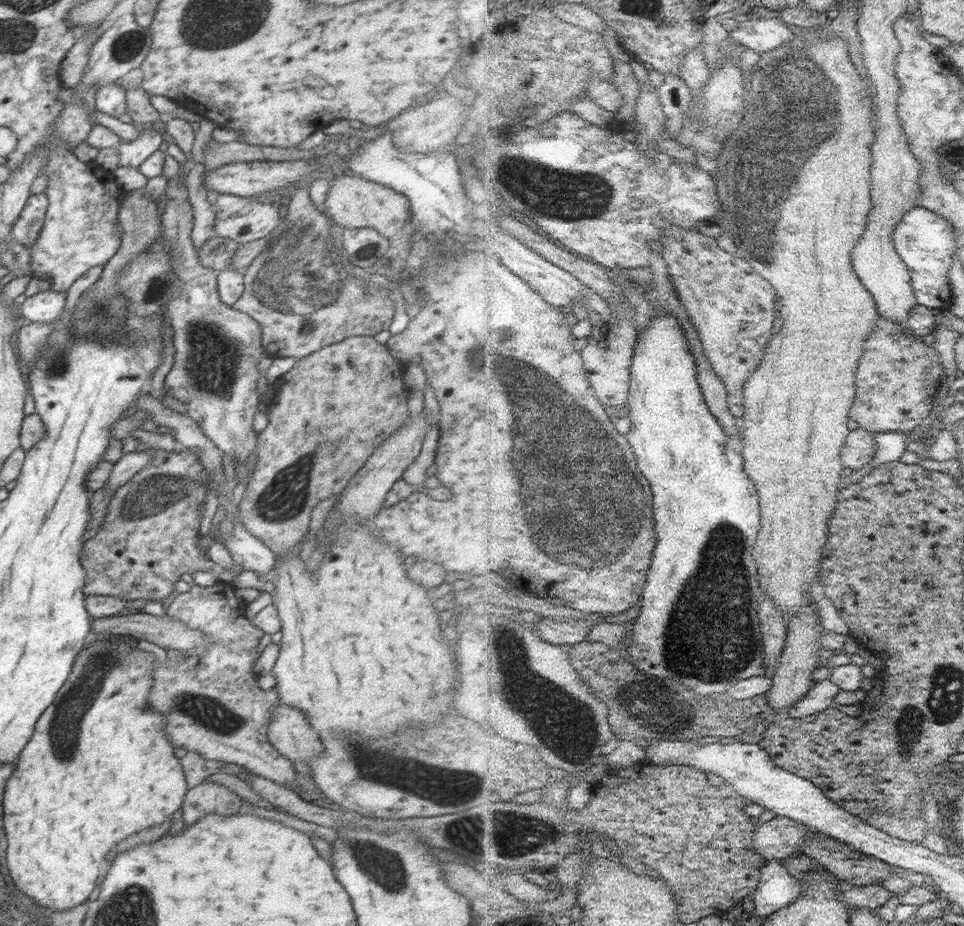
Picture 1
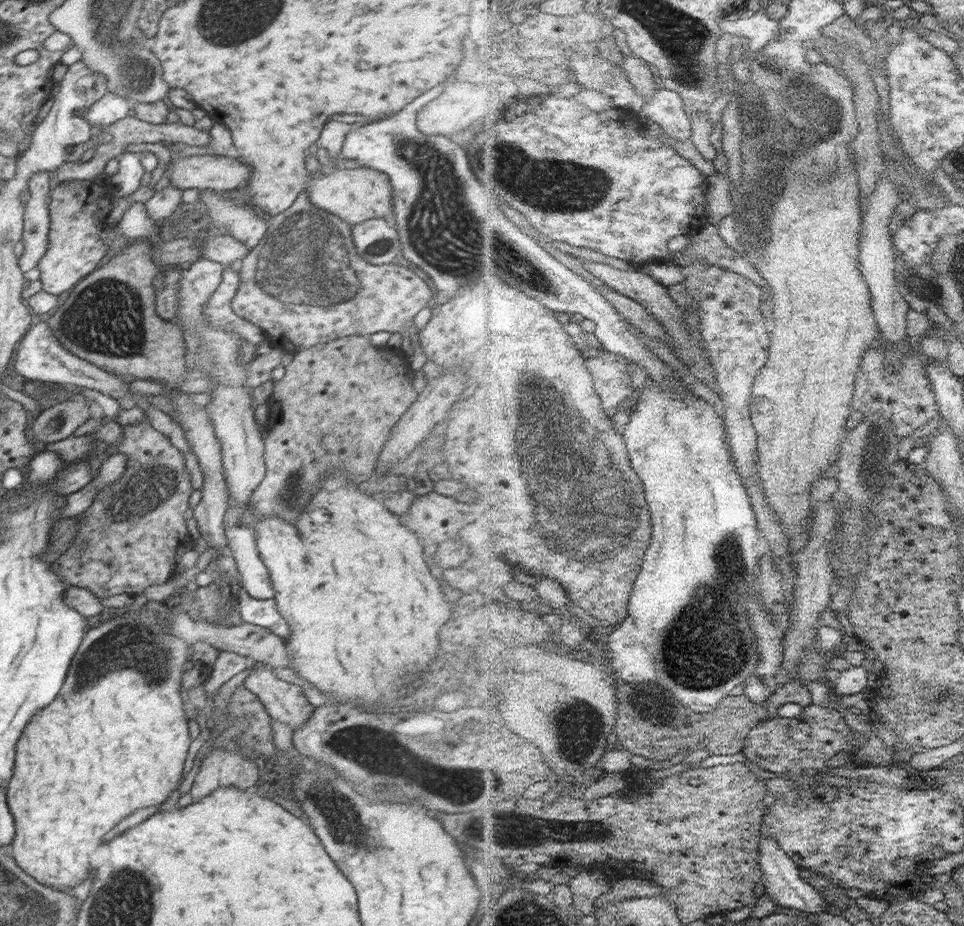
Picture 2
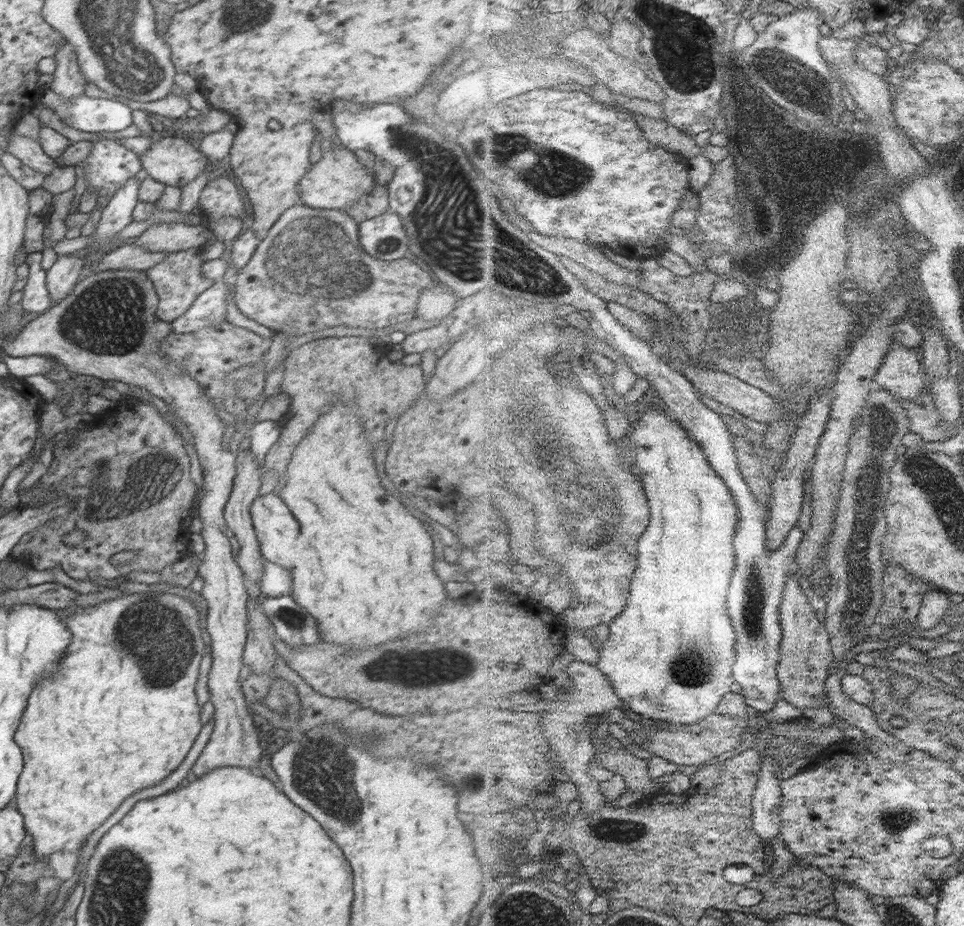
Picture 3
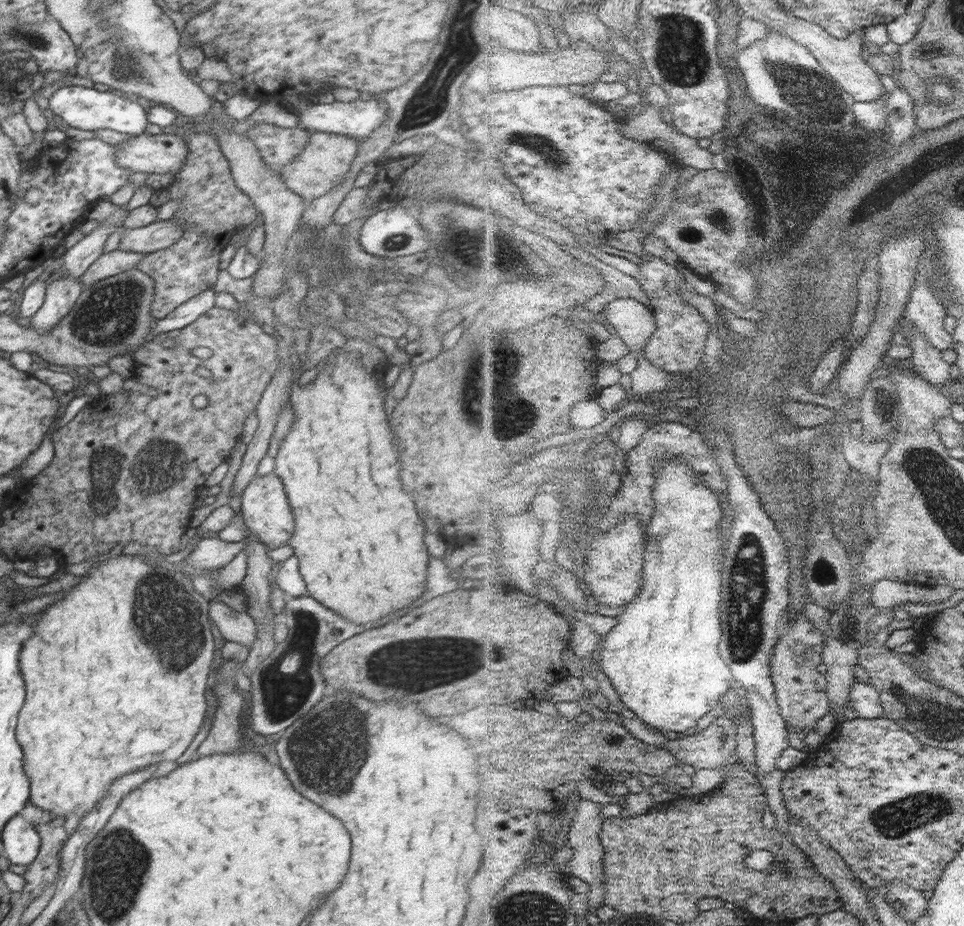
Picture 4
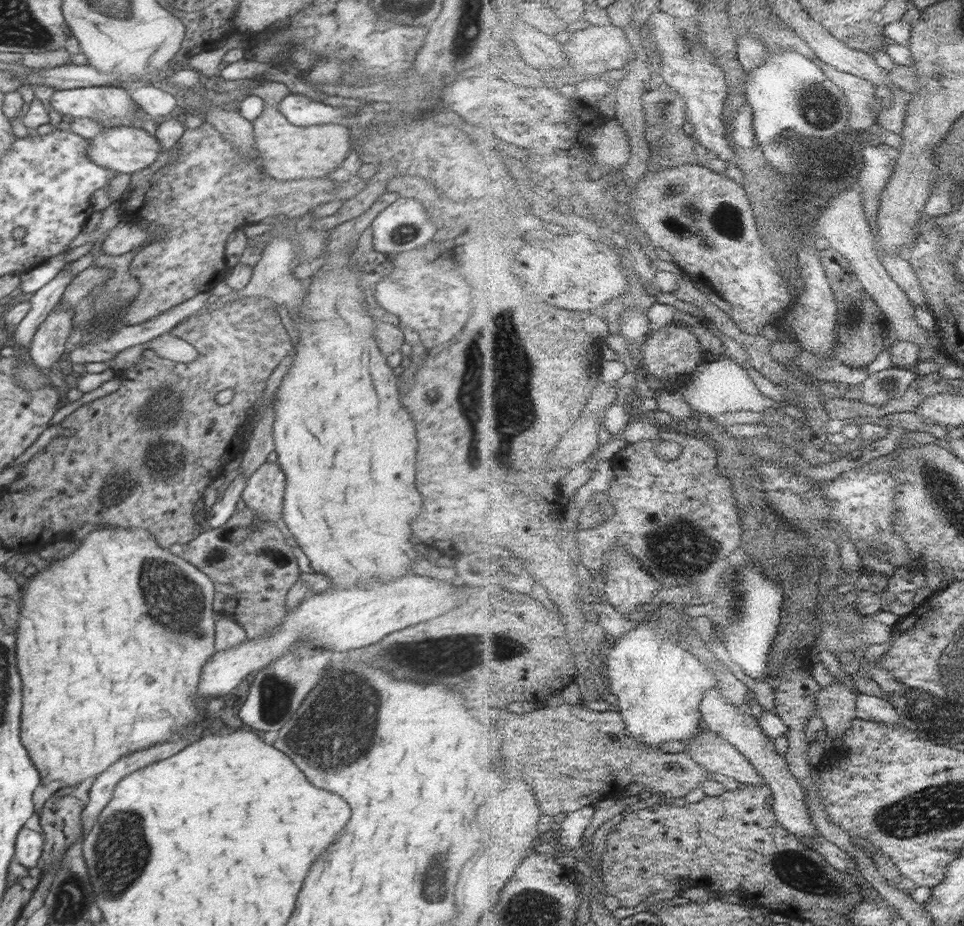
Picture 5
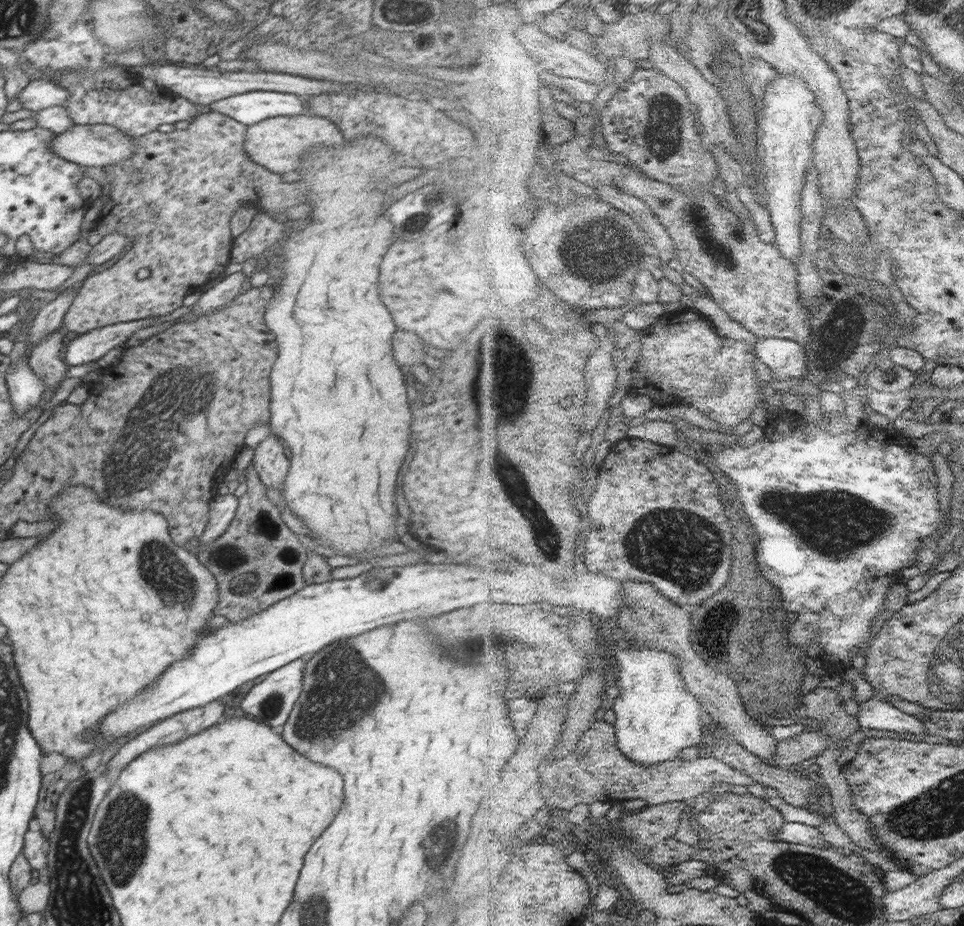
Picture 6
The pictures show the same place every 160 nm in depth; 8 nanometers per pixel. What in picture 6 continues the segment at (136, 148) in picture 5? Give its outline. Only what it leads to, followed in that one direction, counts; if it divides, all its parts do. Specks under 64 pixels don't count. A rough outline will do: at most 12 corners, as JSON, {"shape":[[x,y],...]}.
{"shape":[[106,124],[54,134],[67,161],[110,167],[135,154],[134,138]]}

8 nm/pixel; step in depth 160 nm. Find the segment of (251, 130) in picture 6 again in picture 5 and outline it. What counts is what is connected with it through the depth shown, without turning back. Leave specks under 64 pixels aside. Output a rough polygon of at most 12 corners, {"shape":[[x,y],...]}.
{"shape":[[266,81],[254,148],[278,180],[326,177],[352,150],[347,124],[295,126]]}

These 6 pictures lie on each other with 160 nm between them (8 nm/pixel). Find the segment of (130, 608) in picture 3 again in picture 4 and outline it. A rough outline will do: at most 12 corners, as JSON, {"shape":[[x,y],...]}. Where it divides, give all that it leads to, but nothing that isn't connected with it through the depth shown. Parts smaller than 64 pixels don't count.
{"shape":[[150,557],[32,618],[29,801],[82,818],[203,726],[214,634]]}

